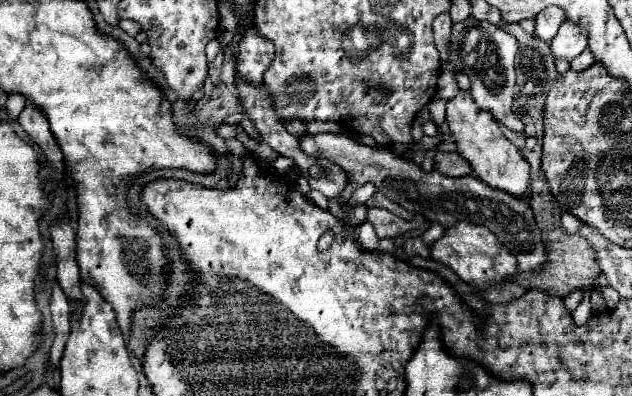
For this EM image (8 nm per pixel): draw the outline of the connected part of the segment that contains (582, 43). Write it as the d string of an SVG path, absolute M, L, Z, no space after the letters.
M564 20L558 34L554 36L550 48L552 48L554 58L572 60L572 58L576 58L578 54L582 54L588 48L588 32L582 30L572 20Z

